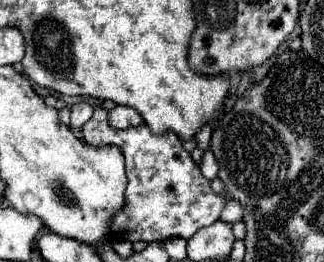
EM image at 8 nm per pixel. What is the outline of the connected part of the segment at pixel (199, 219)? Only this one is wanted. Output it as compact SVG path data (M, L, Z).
M95 107L93 117L83 125L81 135L91 145L115 143L125 155L127 169L127 205L113 223L113 235L135 241L165 241L169 237L189 239L197 229L211 225L219 219L225 199L211 191L209 181L201 175L199 165L191 159L191 153L183 149L181 139L173 131L161 135L153 133L147 125L131 129L115 129L107 123L107 111Z

